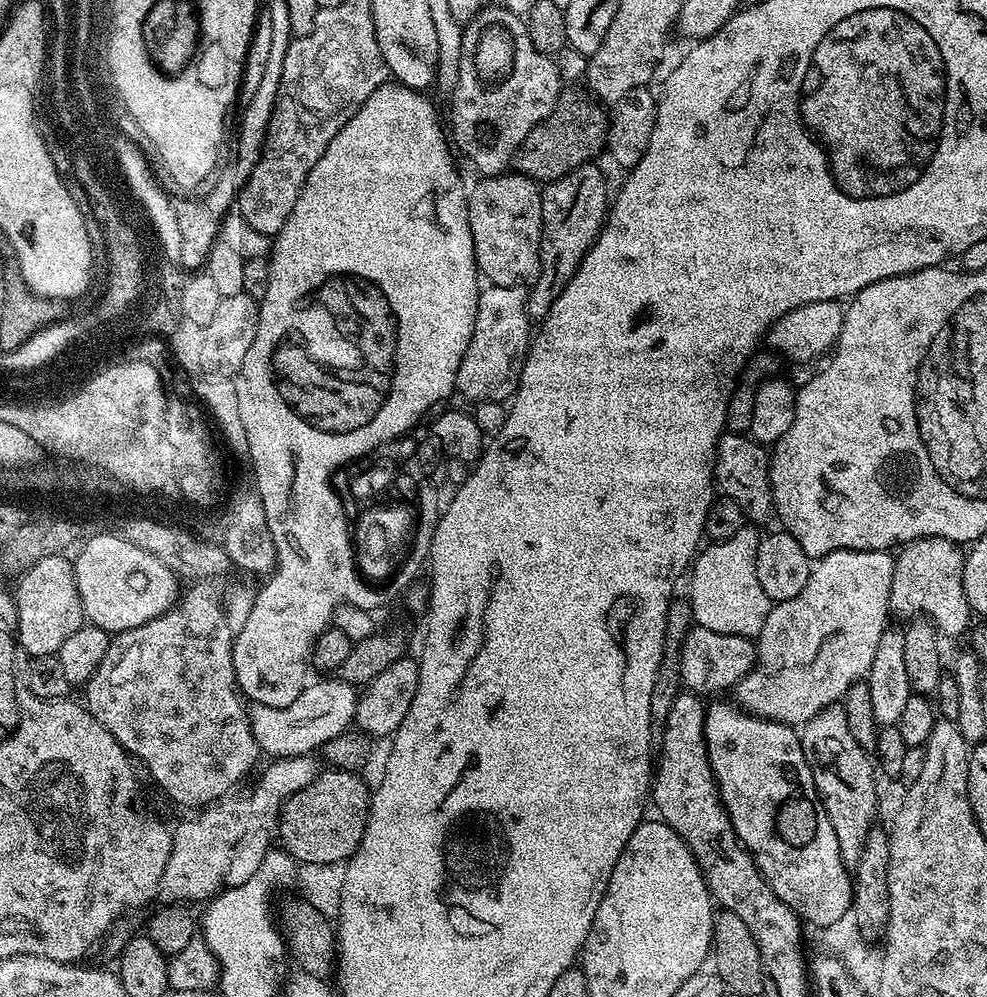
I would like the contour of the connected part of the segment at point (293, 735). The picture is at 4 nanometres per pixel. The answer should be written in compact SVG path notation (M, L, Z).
M320 678L317 684L309 683L302 691L296 693L294 702L285 708L274 706L262 706L252 704L250 708L250 719L252 722L252 733L256 739L256 745L260 747L261 753L269 757L307 756L315 753L323 744L330 742L330 738L338 738L344 732L349 731L350 725L356 718L356 702L358 692L353 685L339 678Z

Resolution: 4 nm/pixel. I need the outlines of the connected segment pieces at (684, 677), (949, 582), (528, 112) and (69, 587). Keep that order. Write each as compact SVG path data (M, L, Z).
M693 626L685 631L680 641L680 683L687 691L697 694L731 689L756 665L756 646L749 637L718 634Z
M931 535L911 541L895 553L896 569L890 586L889 609L905 618L926 614L941 633L956 636L969 627L970 605L964 589L964 558L961 545Z
M484 6L472 18L463 29L462 62L450 93L452 109L448 112L447 123L450 125L451 143L458 152L460 147L461 154L480 171L479 175L499 176L513 163L526 134L530 134L538 122L545 120L556 105L561 91L560 72L551 55L544 55L534 48L528 37L527 23L521 17L519 20L510 9Z
M64 554L42 558L19 577L20 585L14 588L14 632L19 647L23 651L25 648L29 657L59 653L62 642L66 642L66 638L70 638L70 634L77 632L85 623L84 607L80 604L76 585L76 570L73 561L67 558Z

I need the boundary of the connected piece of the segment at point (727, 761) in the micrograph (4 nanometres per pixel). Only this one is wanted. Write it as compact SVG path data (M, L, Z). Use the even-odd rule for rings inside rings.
M729 704L707 705L704 713L704 741L720 800L728 811L736 837L752 855L752 861L777 898L787 908L791 908L799 919L801 916L817 924L820 930L839 925L852 907L853 877L849 869L844 867L834 826L830 826L830 818L816 795L812 771L804 761L797 729L781 724L779 720L751 715Z

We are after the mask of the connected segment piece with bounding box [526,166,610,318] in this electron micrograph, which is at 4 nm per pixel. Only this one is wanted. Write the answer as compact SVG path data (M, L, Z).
M596 166L574 168L557 180L543 185L540 202L542 222L540 223L540 273L531 281L526 292L526 307L529 317L543 318L552 309L556 295L566 280L566 273L577 263L578 258L592 246L600 234L610 207L610 192L604 189L604 176Z

